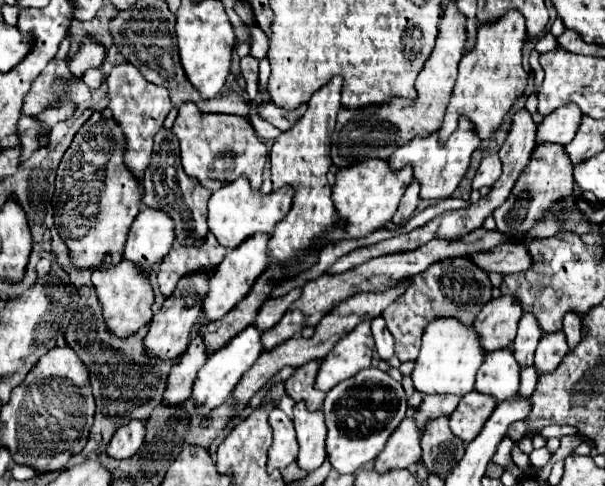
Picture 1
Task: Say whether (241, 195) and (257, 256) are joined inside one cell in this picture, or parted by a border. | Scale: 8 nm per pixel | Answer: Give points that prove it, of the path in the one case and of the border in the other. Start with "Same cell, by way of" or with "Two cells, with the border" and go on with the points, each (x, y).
Two cells, with the border (228, 250), (237, 249), (237, 247), (240, 247), (247, 239), (253, 238), (253, 235), (256, 235), (258, 232), (263, 232), (270, 236)

